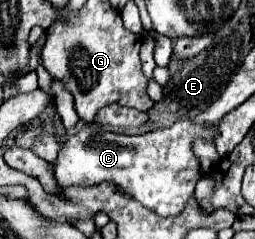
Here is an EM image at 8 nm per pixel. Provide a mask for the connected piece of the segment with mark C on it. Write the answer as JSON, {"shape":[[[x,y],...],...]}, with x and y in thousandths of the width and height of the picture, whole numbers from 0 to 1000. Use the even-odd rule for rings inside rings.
{"shape":[[[698,502],[667,536],[612,544],[557,569],[494,569],[408,544],[369,544],[353,519],[306,561],[275,569],[212,686],[227,762],[259,778],[369,778],[392,762],[447,762],[471,795],[627,904],[706,895],[729,837],[761,812],[784,686],[753,644],[761,577],[792,569],[839,586],[855,527],[769,527],[745,502]]]}

